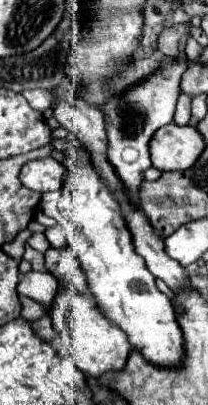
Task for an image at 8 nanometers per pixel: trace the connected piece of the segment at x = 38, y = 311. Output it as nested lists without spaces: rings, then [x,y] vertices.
[[[20,296],[20,302],[22,302],[22,318],[24,320],[38,320],[38,318],[42,318],[44,314],[46,314],[46,310],[44,310],[44,306],[40,304],[40,302],[36,302],[36,300],[32,300],[32,298],[26,298],[26,296]]]

